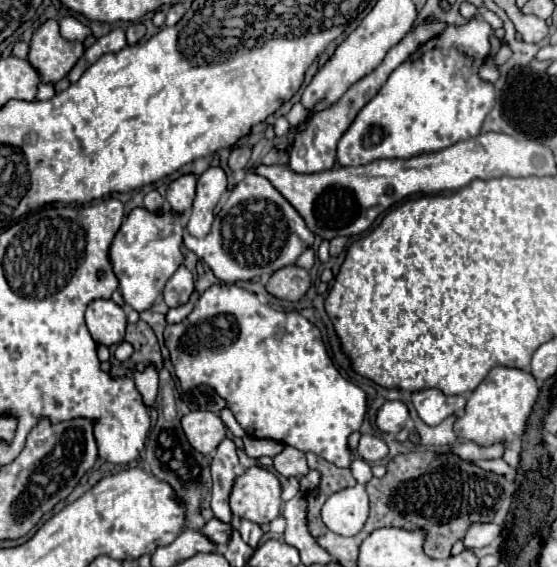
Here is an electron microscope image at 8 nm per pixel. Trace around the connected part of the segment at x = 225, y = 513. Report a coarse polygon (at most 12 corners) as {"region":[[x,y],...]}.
{"region":[[225,438],[211,462],[217,520],[231,524],[237,448]]}

